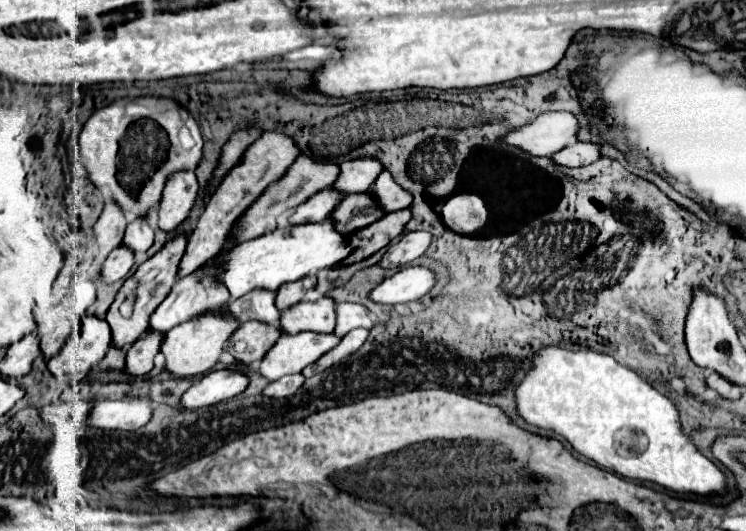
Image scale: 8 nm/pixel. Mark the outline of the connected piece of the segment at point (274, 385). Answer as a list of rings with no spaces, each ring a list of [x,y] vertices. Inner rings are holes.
[[[298,373],[298,375],[290,375],[290,377],[282,377],[278,381],[272,381],[266,389],[264,389],[264,395],[268,397],[288,397],[292,393],[296,393],[296,389],[304,383],[304,375]]]

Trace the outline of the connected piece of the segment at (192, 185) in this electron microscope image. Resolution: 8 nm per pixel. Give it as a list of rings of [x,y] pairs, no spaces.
[[[194,171],[174,173],[170,181],[166,181],[166,189],[162,191],[162,205],[158,211],[158,225],[164,231],[174,231],[194,207],[198,197],[198,179]]]

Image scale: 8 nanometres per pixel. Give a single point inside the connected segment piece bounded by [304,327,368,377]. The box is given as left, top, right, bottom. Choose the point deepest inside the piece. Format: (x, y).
(350, 343)

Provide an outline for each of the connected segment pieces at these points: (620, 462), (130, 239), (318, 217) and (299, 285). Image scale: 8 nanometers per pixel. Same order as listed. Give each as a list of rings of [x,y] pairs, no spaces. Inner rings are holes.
[[[546,347],[534,355],[532,369],[526,373],[524,381],[516,387],[516,407],[518,413],[540,429],[552,429],[564,437],[578,453],[598,463],[600,467],[618,473],[628,479],[656,483],[674,493],[692,493],[700,497],[726,495],[728,485],[720,467],[704,457],[690,437],[682,431],[680,415],[674,403],[656,391],[646,379],[628,367],[622,367],[614,357],[594,353],[594,351],[570,351],[562,347]],[[636,433],[646,435],[648,447],[640,451],[636,447]]]
[[[138,217],[132,223],[128,223],[122,243],[130,247],[134,253],[144,253],[150,249],[152,241],[154,241],[154,231],[150,227],[150,221],[146,221],[146,217]]]
[[[334,187],[322,189],[318,195],[312,195],[308,201],[298,205],[296,213],[290,217],[292,225],[298,223],[320,223],[332,215],[332,211],[338,207],[338,201],[342,201],[342,193],[334,193]]]
[[[304,277],[302,281],[294,281],[294,285],[282,285],[282,289],[278,289],[278,309],[288,309],[296,303],[300,303],[304,299],[304,291],[312,289],[316,285],[316,277]]]

